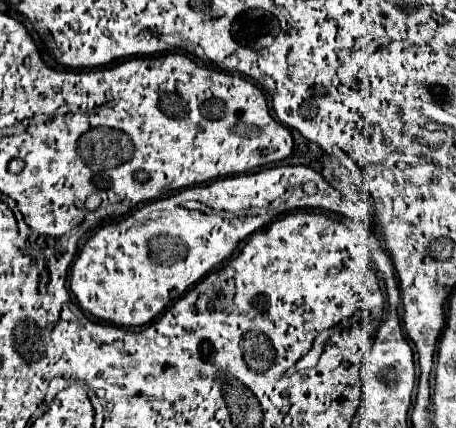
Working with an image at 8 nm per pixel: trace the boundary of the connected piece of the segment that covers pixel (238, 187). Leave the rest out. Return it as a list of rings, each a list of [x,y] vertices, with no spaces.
[[[274,166],[258,172],[217,179],[206,186],[186,188],[178,194],[144,204],[124,220],[106,224],[98,228],[94,234],[90,234],[90,238],[86,240],[84,248],[80,250],[78,258],[72,264],[69,289],[74,292],[78,300],[77,305],[74,303],[72,305],[80,308],[82,314],[89,320],[94,316],[96,316],[95,319],[100,318],[100,320],[97,319],[99,321],[96,322],[97,324],[114,324],[124,328],[150,324],[166,311],[164,308],[171,307],[176,298],[180,298],[190,286],[196,286],[198,284],[196,282],[202,280],[210,270],[212,271],[209,274],[212,274],[220,272],[227,266],[232,259],[232,252],[246,236],[248,240],[250,234],[262,228],[264,224],[283,218],[278,216],[284,212],[290,212],[296,208],[320,210],[320,208],[310,208],[310,198],[314,198],[314,194],[318,192],[318,178],[326,180],[320,172],[314,172],[306,166]]]

